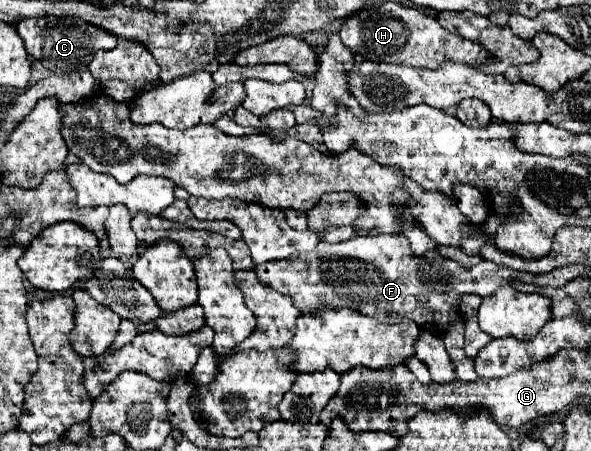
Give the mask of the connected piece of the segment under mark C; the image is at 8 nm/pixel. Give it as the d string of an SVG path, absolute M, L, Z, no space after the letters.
M28 18L16 26L18 34L24 40L26 52L40 60L48 70L56 74L66 74L84 68L90 64L92 54L98 50L112 50L118 44L118 38L88 24L78 18Z

